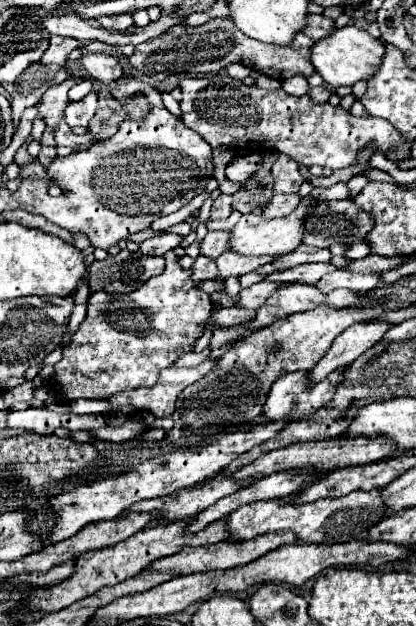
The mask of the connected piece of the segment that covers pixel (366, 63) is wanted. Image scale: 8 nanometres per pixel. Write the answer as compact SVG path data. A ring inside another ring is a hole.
M355 26L339 28L331 32L327 38L317 40L315 46L311 46L311 62L315 70L323 76L325 84L329 84L331 88L353 86L359 80L369 80L379 70L383 54L385 54L383 42L369 36L367 30L361 30Z

